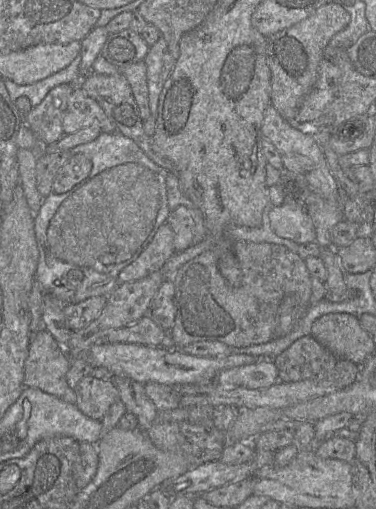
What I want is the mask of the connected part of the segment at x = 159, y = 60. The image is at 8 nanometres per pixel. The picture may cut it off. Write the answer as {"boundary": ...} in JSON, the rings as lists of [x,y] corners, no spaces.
{"boundary":[[[160,36],[144,58],[151,116],[157,118],[160,93],[174,69],[176,59],[170,54],[165,39]]]}

